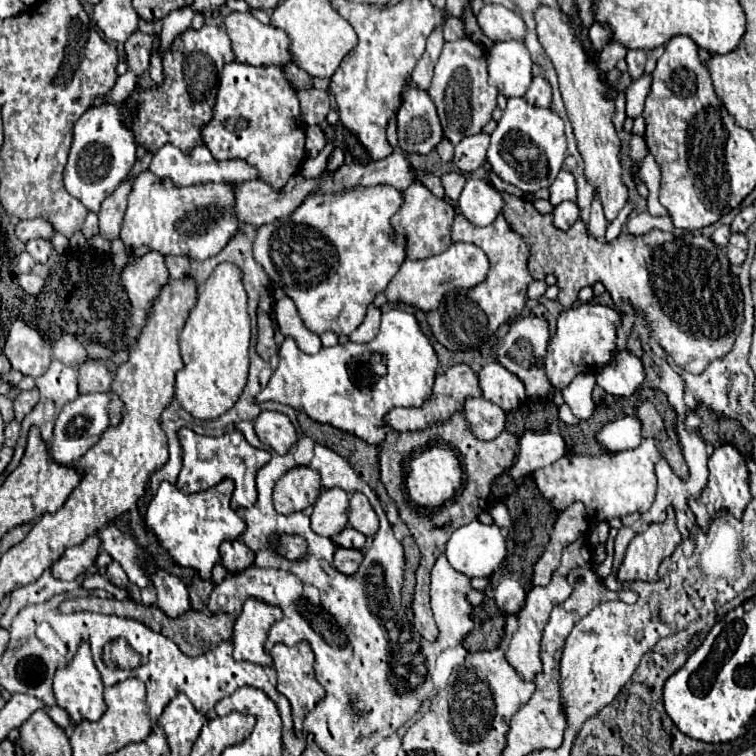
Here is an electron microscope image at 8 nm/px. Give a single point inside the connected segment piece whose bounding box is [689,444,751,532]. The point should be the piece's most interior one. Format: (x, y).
(728, 489)

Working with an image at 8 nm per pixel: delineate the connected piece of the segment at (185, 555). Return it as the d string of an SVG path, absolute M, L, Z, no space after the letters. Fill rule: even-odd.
M221 480L213 488L195 494L183 494L175 484L161 482L157 494L153 496L147 508L145 524L149 530L153 530L161 548L167 550L167 554L179 566L195 568L203 580L211 580L211 570L219 562L221 542L235 540L245 530L243 518L237 516L229 506L231 494L233 494L231 480Z

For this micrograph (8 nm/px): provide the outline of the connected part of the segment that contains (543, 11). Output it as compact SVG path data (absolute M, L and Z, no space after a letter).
M541 6L535 12L535 20L537 20L539 42L543 44L547 56L551 58L551 62L557 70L557 76L559 76L559 90L561 90L561 96L563 96L563 102L567 108L567 116L573 124L575 140L577 140L579 152L585 160L585 178L591 186L595 186L597 196L601 196L599 200L603 204L607 224L611 224L629 200L629 192L627 192L627 186L623 184L623 168L621 168L621 160L619 160L621 142L619 142L619 136L613 126L615 100L609 96L609 92L611 92L609 86L599 80L595 64L587 58L579 38L575 36L573 28L569 26L569 22L561 14L561 10L551 8L551 6Z

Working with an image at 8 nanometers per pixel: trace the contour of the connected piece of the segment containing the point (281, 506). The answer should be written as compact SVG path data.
M295 466L273 488L273 506L279 514L301 512L315 504L321 492L321 476L309 466Z

